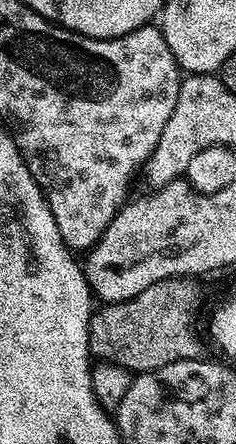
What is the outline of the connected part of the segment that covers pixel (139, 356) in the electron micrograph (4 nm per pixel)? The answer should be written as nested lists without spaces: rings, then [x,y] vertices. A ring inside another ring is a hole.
[[[186,276],[165,278],[144,288],[144,292],[140,292],[140,296],[132,296],[132,300],[99,305],[90,316],[91,355],[98,362],[122,366],[135,375],[159,370],[185,358],[202,358],[202,342],[198,339],[197,328],[194,327],[194,317],[198,314],[198,286],[194,282],[197,281]]]

